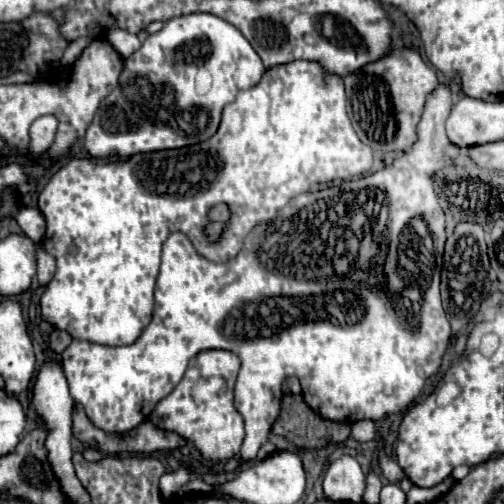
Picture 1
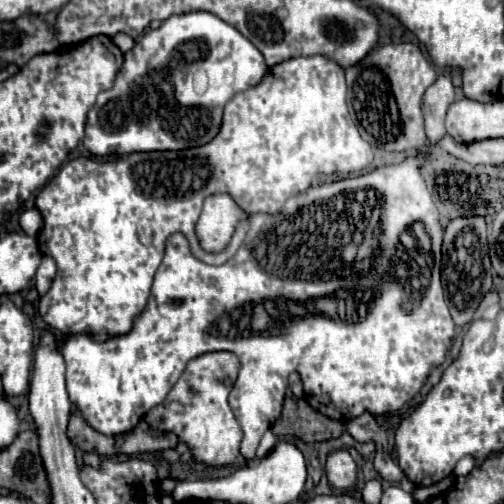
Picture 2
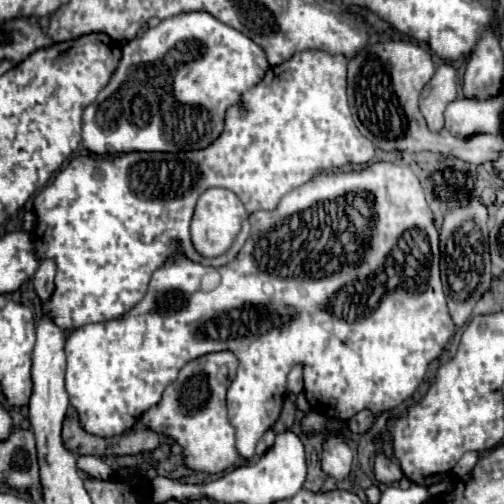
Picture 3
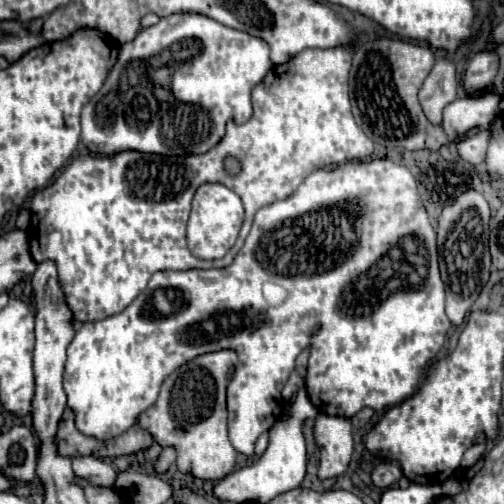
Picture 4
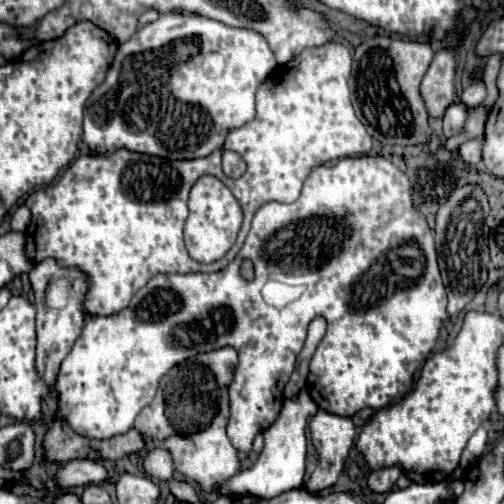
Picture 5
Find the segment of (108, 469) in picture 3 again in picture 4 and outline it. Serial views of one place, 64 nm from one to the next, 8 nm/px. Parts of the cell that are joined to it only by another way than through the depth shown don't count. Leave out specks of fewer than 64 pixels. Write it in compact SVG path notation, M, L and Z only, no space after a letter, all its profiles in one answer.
M94 456L74 458L72 470L74 470L74 476L84 478L96 486L112 486L116 482L116 470L108 466L104 460L98 460Z

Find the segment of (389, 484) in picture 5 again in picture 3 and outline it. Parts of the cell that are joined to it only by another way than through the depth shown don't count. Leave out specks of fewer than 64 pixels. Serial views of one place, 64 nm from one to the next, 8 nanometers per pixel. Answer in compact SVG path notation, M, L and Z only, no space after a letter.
M380 454L380 456L376 456L374 476L382 484L396 484L404 474L402 474L402 468L394 460L390 460L384 454Z

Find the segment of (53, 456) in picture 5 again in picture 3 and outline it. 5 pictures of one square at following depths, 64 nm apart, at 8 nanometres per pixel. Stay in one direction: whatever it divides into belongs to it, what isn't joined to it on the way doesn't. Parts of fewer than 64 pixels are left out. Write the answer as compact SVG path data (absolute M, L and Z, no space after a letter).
M72 406L68 408L66 418L64 418L62 442L70 452L78 452L78 454L102 456L102 454L106 454L106 448L108 448L108 442L104 438L92 436L82 430L82 426L78 424L78 414Z

